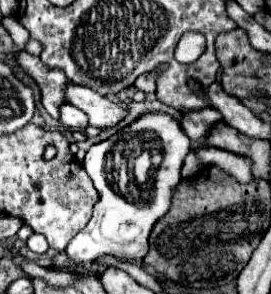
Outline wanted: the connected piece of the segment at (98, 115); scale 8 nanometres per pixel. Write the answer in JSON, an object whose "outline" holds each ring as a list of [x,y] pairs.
{"outline":[[[70,83],[66,87],[64,99],[70,105],[82,109],[88,115],[88,121],[90,121],[92,127],[100,127],[100,129],[112,127],[120,119],[124,119],[124,115],[126,115],[124,107],[112,103],[110,99],[98,95],[96,91],[88,89],[88,87],[80,87],[80,85],[74,85],[74,83]]]}

